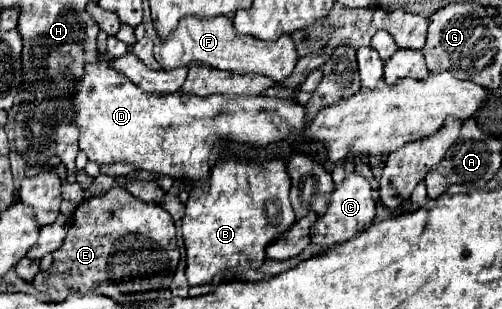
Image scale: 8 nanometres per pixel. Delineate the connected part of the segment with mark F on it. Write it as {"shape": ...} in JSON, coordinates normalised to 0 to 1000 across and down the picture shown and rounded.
{"shape":[[[367,52],[355,71],[355,91],[335,123],[311,129],[307,181],[323,207],[327,227],[347,227],[347,220],[382,214],[382,207],[410,207],[434,227],[454,227],[454,233],[522,239],[550,265],[570,259],[598,188],[578,110],[566,110],[546,136],[526,136],[506,117],[474,110],[454,52],[430,52],[430,58]]]}

